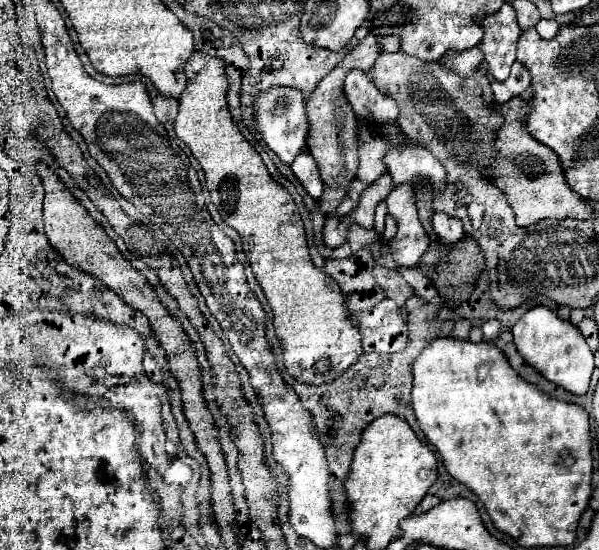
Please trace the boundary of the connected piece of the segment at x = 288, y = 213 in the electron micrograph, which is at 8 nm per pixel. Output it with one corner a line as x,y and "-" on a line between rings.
193,52
185,64
185,76
187,76
187,88
179,100
179,116
175,120
175,134
189,146
191,154
197,158
199,166
203,168
211,202
217,206
223,222
235,228
241,236
247,262
251,264
255,280
259,282
273,310
275,334
283,346
283,370
291,374
297,382
317,384
317,386
331,382
339,378
363,354
361,334
357,334
357,328
351,324
349,312
345,310
345,296
341,294
337,282
329,274
313,266
309,258
309,250
307,250
303,222
297,212
297,206
293,204
293,198
283,186
271,180
255,148
241,136
239,128
233,124
233,118
227,108
227,98
225,98
227,76
225,76
223,60
203,54
203,52

